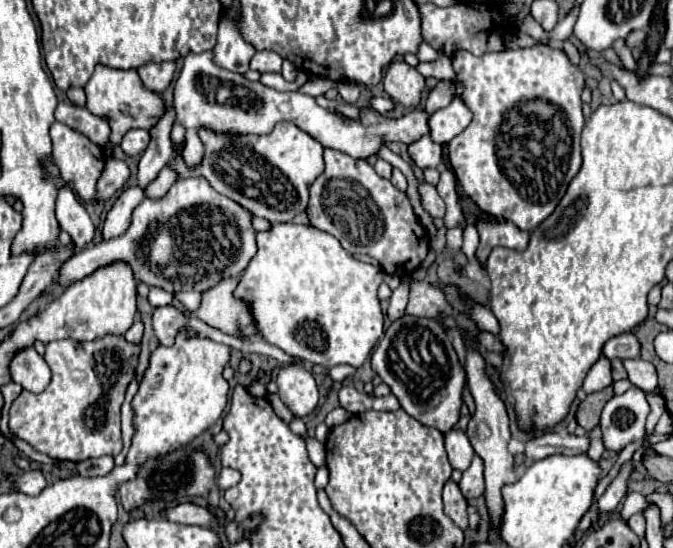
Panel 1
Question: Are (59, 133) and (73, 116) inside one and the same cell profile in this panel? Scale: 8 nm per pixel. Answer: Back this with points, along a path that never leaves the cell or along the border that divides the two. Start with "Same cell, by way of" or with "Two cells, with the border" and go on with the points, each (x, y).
Two cells, with the border (55, 121), (64, 123), (71, 127), (71, 129), (74, 129), (74, 131), (82, 133), (92, 143), (104, 149)

